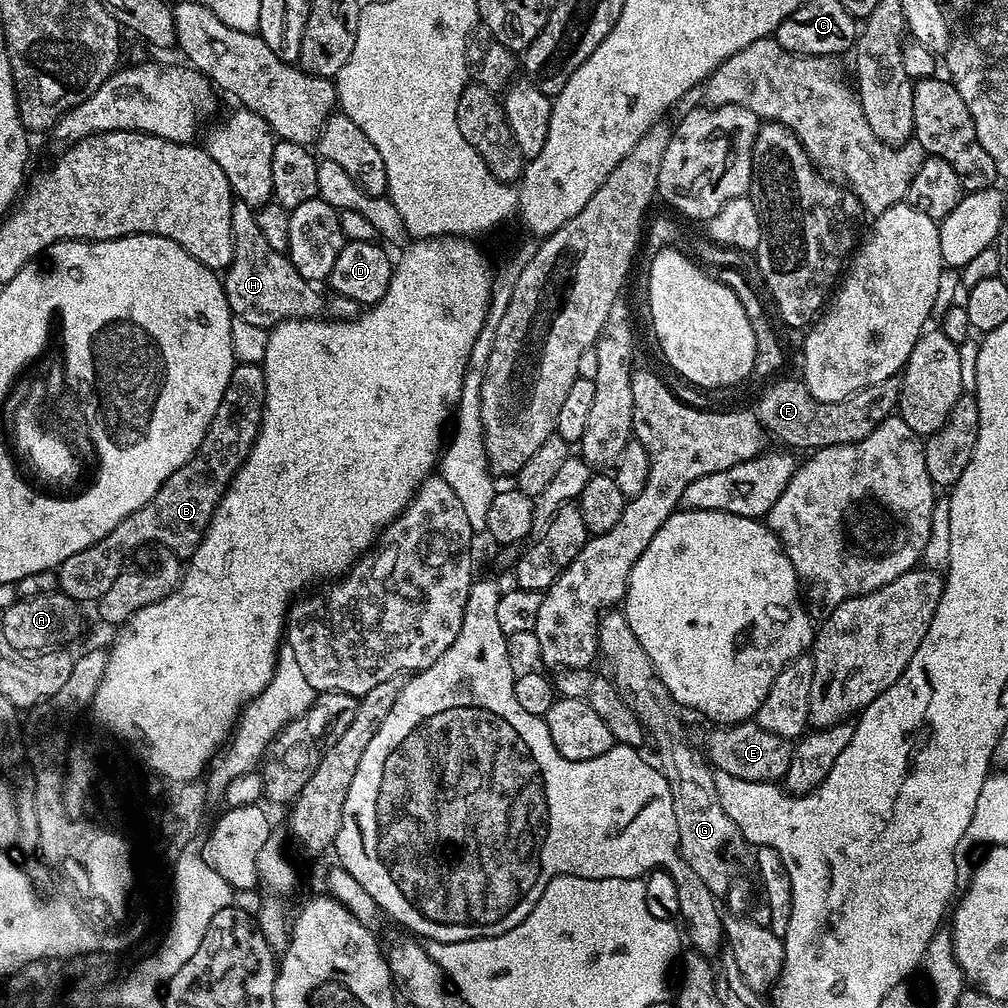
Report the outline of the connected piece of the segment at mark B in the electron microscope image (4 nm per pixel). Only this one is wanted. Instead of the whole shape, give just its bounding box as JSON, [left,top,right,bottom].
[58,363,267,602]

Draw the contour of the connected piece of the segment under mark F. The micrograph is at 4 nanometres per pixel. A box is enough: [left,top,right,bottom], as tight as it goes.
[754,375,900,450]

